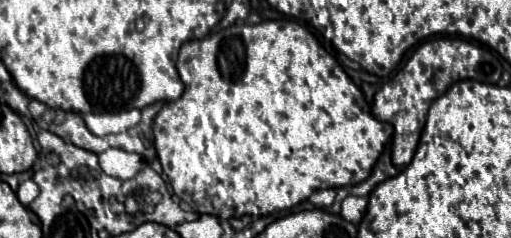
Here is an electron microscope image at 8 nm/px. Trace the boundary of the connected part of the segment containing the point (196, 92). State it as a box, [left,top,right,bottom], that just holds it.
[153,19,393,219]

